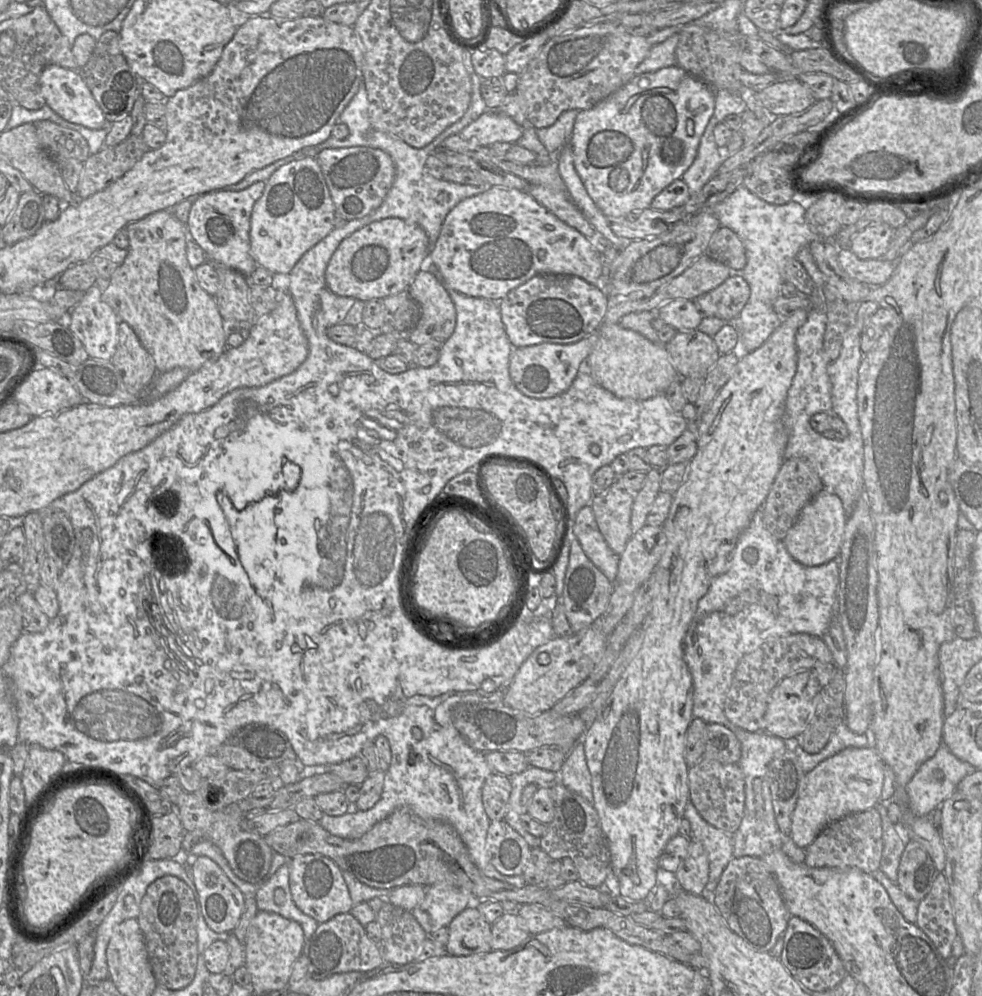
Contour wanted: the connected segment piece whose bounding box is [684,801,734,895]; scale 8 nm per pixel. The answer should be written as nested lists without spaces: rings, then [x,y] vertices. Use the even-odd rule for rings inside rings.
[[[689,801],[685,807],[684,818],[690,823],[691,839],[702,843],[709,860],[709,877],[705,893],[712,895],[722,872],[733,857],[733,836],[715,828],[699,814]]]

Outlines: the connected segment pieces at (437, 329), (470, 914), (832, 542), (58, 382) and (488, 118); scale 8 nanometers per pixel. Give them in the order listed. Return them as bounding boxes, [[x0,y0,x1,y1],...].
[[407,270,456,348],[445,902,492,956],[782,488,846,565],[9,366,82,417],[458,110,523,146]]

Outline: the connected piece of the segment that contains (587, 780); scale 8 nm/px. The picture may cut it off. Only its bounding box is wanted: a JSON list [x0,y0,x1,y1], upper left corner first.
[558,740,593,805]

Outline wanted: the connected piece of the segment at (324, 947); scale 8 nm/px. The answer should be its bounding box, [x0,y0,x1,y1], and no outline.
[302,912,384,980]

